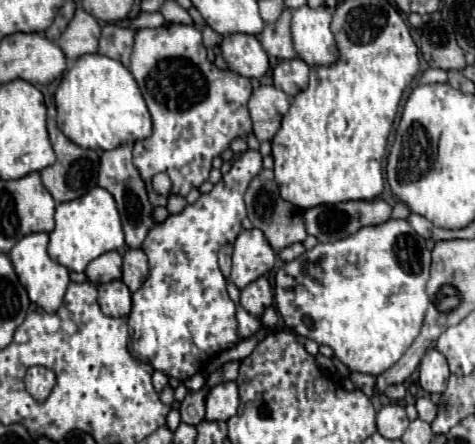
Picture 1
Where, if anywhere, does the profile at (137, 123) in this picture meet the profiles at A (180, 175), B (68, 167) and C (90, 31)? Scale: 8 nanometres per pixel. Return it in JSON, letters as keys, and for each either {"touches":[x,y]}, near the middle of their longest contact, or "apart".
{"A":{"touches":[144,102]},"B":{"touches":[74,142]},"C":{"touches":[84,54]}}

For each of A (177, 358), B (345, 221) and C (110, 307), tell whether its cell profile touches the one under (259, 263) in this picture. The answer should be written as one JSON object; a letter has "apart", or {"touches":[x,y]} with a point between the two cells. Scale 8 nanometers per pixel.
{"A":{"touches":[238,235]},"B":"apart","C":"apart"}

